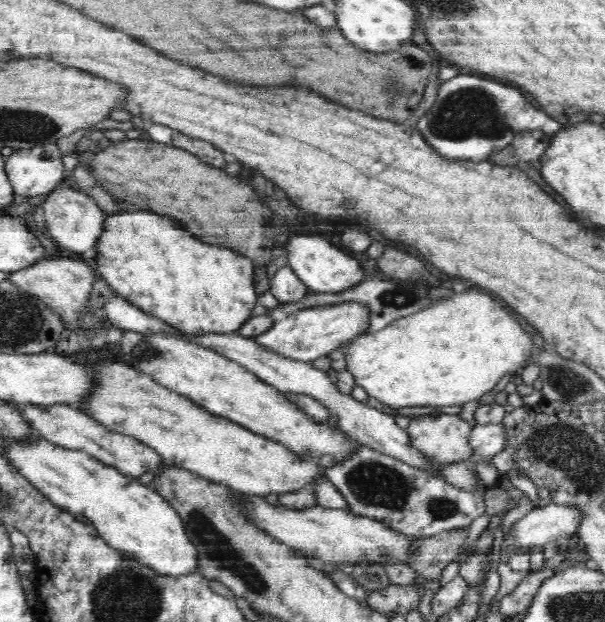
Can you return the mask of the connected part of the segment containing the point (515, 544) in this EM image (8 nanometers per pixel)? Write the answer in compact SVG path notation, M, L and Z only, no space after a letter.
M550 503L544 508L536 507L510 528L506 556L532 553L546 543L556 542L557 538L574 535L584 520L583 508L575 503Z

